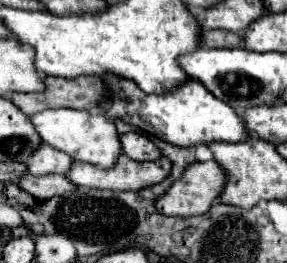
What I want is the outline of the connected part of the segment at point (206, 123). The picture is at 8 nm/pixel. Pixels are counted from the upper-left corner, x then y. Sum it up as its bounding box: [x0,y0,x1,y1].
[104,76,250,148]

